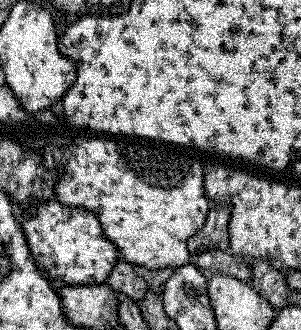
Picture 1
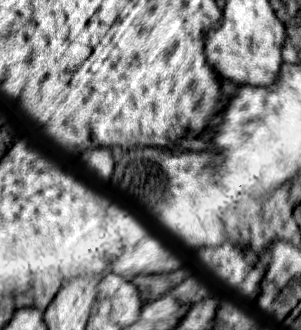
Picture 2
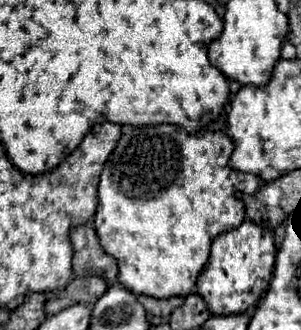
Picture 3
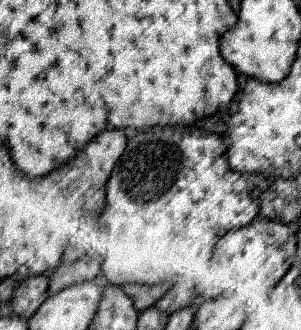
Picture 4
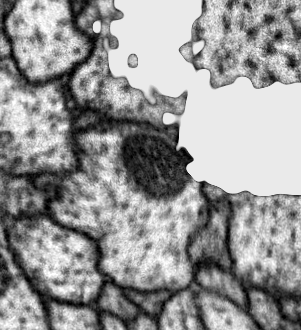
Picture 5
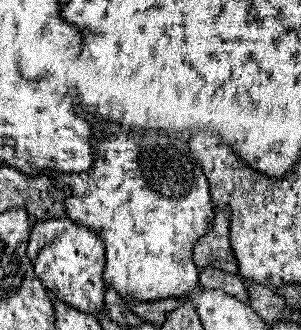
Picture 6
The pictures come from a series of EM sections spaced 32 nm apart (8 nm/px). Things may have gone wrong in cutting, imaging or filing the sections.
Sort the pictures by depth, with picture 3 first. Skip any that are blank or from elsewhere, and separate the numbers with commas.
3, 1, 2, 5, 4, 6

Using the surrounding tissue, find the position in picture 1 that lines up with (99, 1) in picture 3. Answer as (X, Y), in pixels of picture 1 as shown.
(195, 25)

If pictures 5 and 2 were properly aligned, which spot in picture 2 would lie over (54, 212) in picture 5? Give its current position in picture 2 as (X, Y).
(219, 230)

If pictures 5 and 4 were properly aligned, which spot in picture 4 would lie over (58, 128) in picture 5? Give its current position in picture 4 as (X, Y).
(246, 131)

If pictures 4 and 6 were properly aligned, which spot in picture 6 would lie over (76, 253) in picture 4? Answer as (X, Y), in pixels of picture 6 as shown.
(224, 266)

